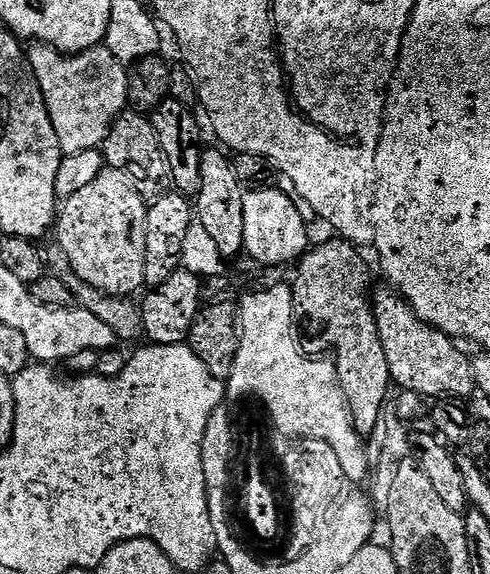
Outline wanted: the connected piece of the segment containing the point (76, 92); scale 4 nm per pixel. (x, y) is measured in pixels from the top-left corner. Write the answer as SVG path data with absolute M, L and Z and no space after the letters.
M33 44L27 53L41 85L51 124L55 124L62 155L98 149L129 101L126 63L120 62L104 45L84 50L82 54L63 54L53 46Z

